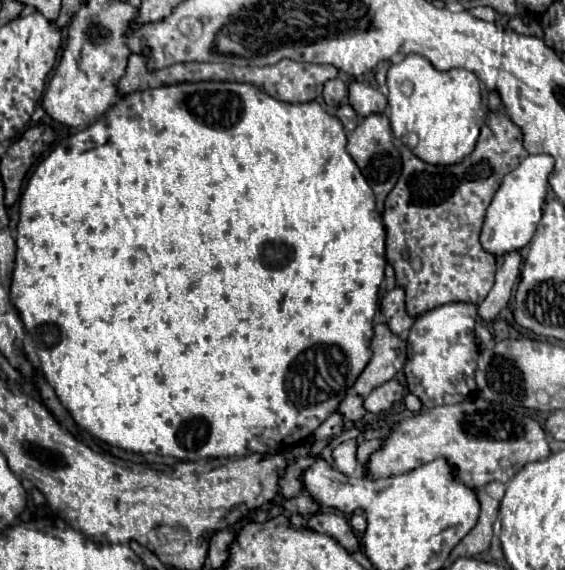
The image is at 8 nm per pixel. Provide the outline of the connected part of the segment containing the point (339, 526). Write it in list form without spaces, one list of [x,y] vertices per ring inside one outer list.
[[[314,514],[308,518],[308,528],[316,530],[316,532],[324,532],[328,536],[332,536],[334,540],[338,540],[348,552],[356,552],[358,550],[358,538],[354,536],[348,520],[340,514]]]

